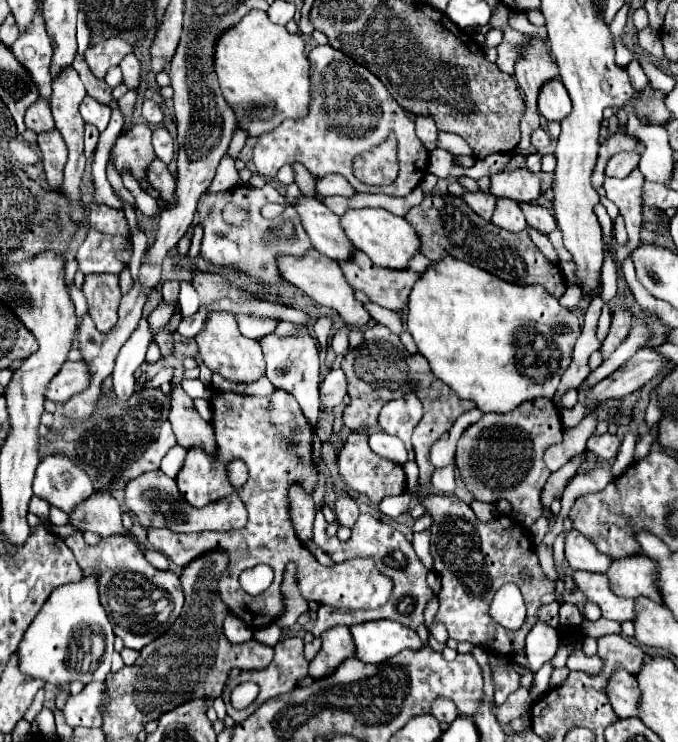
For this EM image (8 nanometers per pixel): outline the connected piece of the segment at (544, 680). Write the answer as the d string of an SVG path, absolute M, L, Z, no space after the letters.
M546 663L546 665L534 675L534 685L532 685L532 689L530 689L530 699L532 699L532 703L536 703L544 693L548 693L551 674L552 667L550 667L550 663Z

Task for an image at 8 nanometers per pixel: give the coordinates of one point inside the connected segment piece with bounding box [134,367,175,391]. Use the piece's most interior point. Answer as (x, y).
(165, 375)

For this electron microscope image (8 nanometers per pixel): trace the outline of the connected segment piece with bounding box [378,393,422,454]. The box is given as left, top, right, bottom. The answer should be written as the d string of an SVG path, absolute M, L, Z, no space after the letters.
M408 393L400 399L388 401L380 411L378 423L388 435L400 437L407 451L412 454L413 446L410 438L420 419L422 419L422 403L414 393Z

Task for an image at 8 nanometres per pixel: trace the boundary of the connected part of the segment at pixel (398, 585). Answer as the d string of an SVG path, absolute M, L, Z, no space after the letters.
M318 509L318 513L315 515L315 521L313 525L313 542L316 545L320 545L334 561L348 561L348 559L354 559L354 557L370 557L374 559L376 567L380 573L384 573L386 577L392 579L394 583L394 589L392 589L392 595L388 599L386 605L378 607L376 611L340 611L340 609L320 609L318 611L318 621L316 625L312 627L312 635L314 637L320 637L322 631L328 631L336 625L346 625L346 627L352 627L352 625L358 625L358 623L366 623L366 621L378 621L378 619L390 619L390 621L398 621L410 629L416 629L420 623L424 623L424 607L426 603L434 597L432 589L428 587L426 583L426 575L428 575L428 569L420 563L420 559L416 557L414 549L412 549L412 543L404 537L404 533L400 533L398 529L394 529L392 525L386 525L382 523L380 519L372 517L372 515L360 515L354 529L352 529L352 537L342 543L338 541L336 537L328 537L326 535L326 519L322 515L322 511Z

